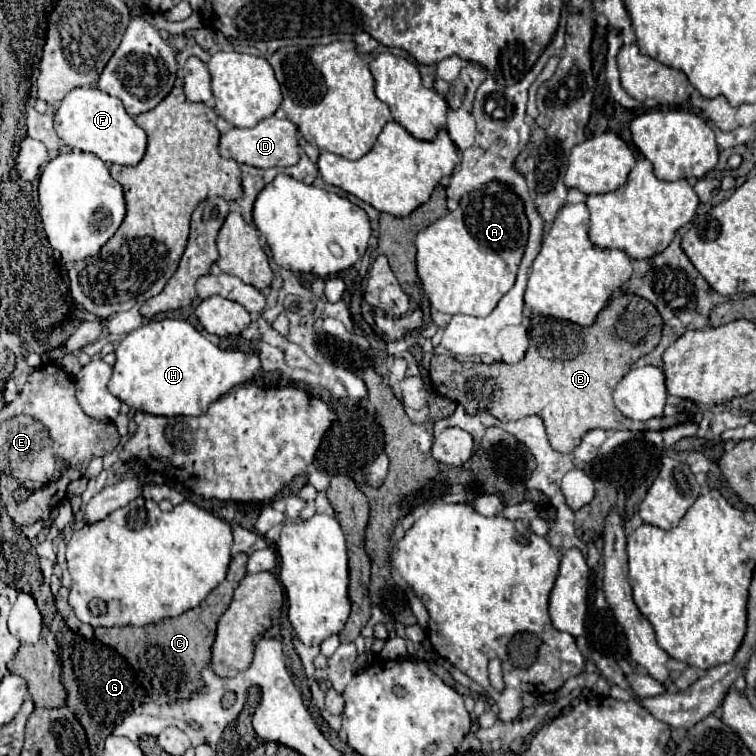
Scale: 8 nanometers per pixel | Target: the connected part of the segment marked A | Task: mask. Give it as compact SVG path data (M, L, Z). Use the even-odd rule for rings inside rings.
M499 183L467 193L455 211L437 219L415 239L417 275L435 311L449 315L489 315L513 287L527 245L527 217L521 199Z

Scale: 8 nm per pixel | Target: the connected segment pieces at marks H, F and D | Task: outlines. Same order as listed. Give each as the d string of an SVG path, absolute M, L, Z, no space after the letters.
M163 319L143 323L131 331L115 349L117 361L109 379L109 393L127 403L131 411L151 415L203 415L211 401L231 387L251 381L259 371L259 357L241 351L223 351L205 339L191 323Z
M79 87L67 93L55 111L55 131L59 139L83 153L93 153L105 163L117 165L137 165L147 147L147 135L123 109L123 103L117 97L111 97L95 87Z
M279 108L275 114L259 121L251 129L231 129L221 135L219 155L227 159L235 159L237 163L247 163L251 167L291 167L299 161L299 145L297 145L297 127L285 118L285 112Z

